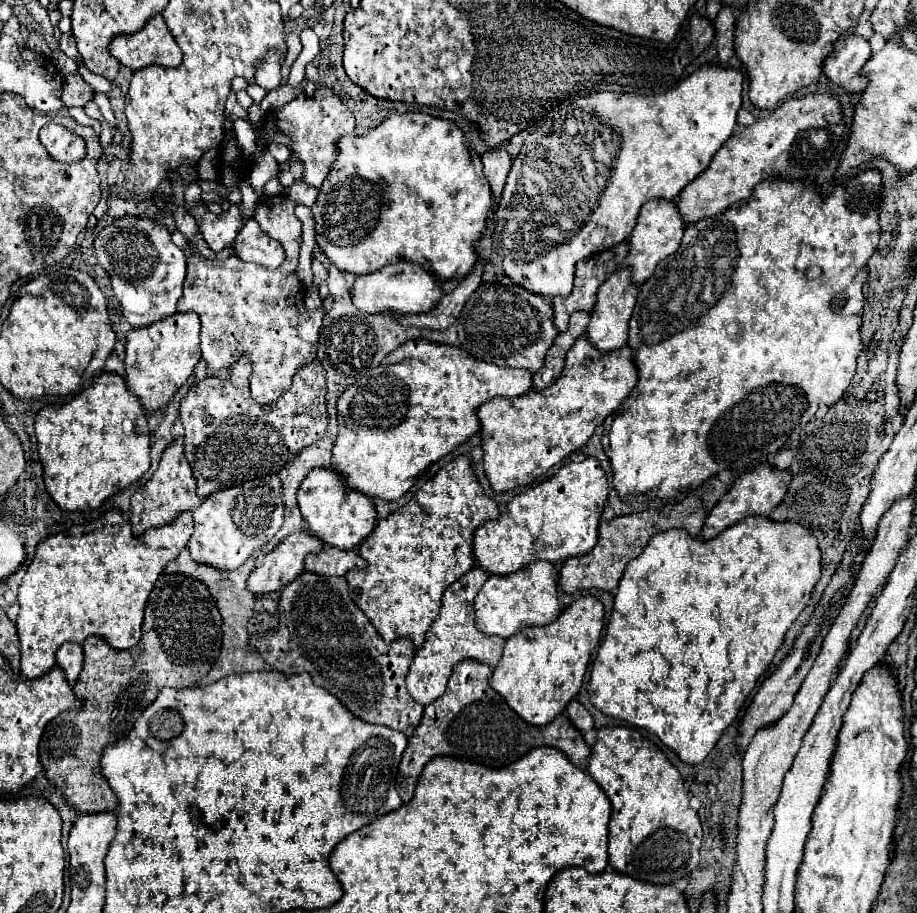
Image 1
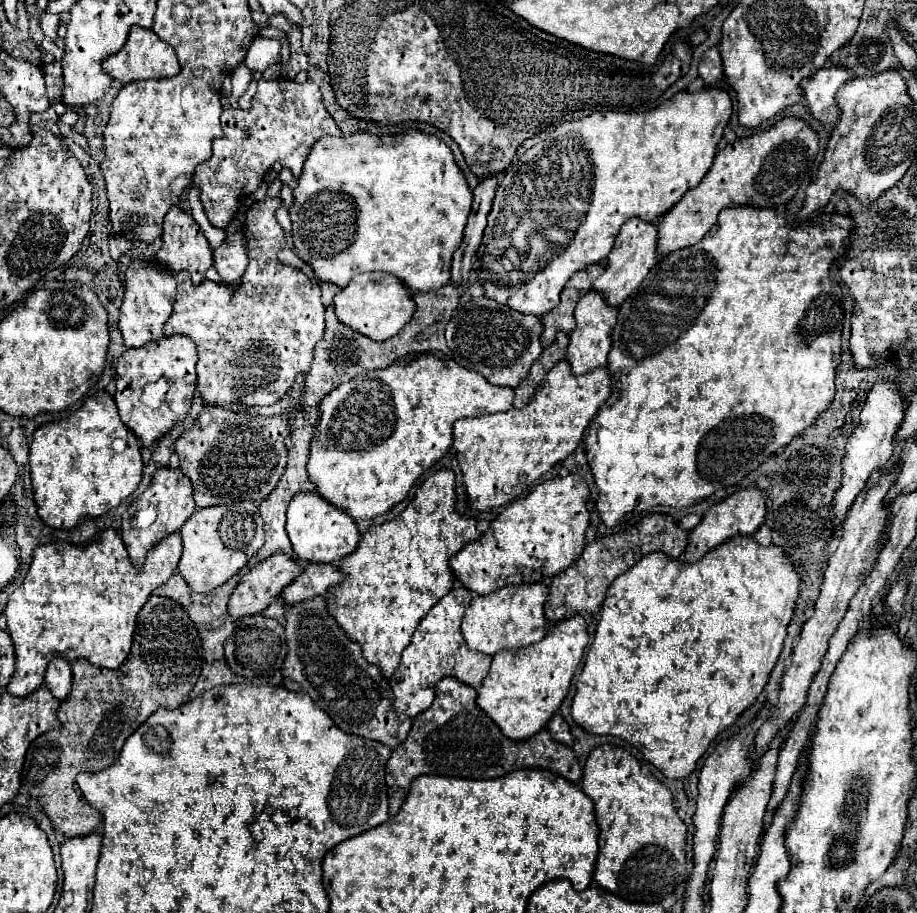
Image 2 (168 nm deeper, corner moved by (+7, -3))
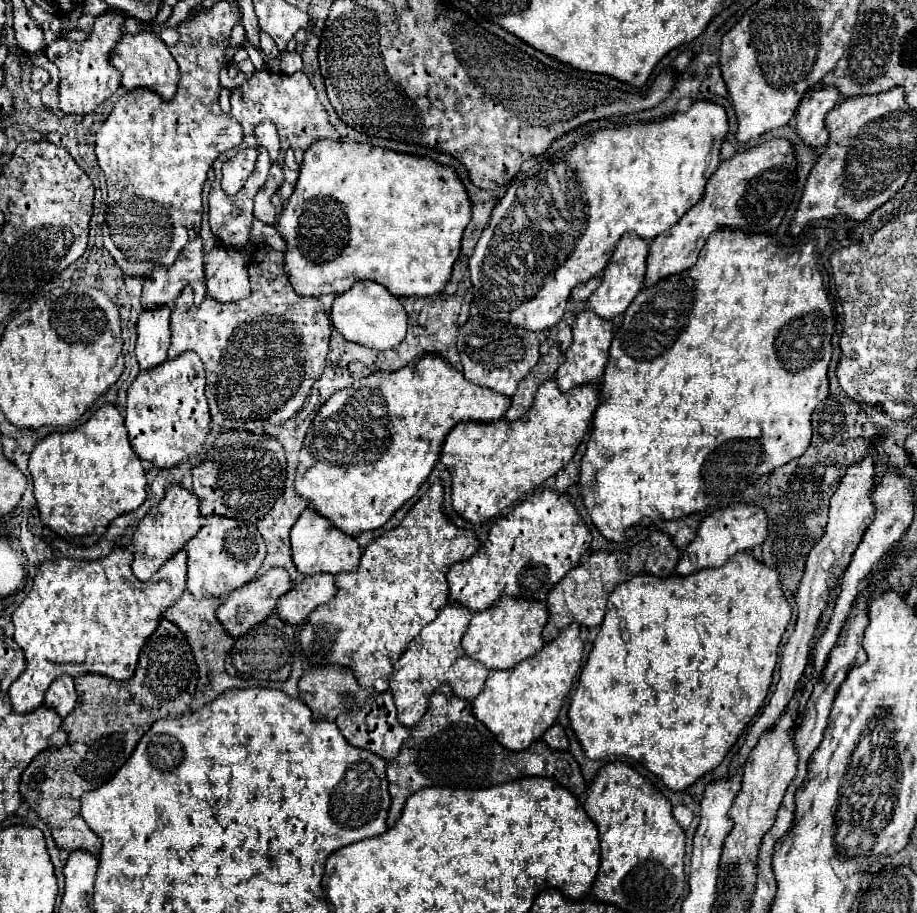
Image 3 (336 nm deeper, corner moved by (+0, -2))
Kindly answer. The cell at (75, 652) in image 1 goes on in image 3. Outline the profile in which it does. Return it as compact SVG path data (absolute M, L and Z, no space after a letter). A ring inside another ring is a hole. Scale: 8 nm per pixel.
M68 674L58 676L50 684L46 692L46 700L44 700L44 704L52 706L60 714L60 718L66 718L72 712L72 708L76 706L76 702L78 702L78 694L74 688L74 678Z

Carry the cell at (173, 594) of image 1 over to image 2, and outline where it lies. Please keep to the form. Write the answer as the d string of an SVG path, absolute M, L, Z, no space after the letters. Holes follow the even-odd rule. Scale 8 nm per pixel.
M153 595L139 613L137 629L133 635L133 647L125 665L111 671L111 669L93 667L85 659L81 661L77 659L71 663L73 691L57 709L57 719L61 721L61 729L47 731L31 743L21 771L23 787L27 787L29 795L39 801L53 829L57 829L65 837L83 837L97 831L97 827L101 827L101 813L93 811L91 805L77 793L77 785L73 779L77 777L77 773L97 773L113 765L119 757L121 747L125 745L125 739L133 731L137 731L141 723L145 723L145 715L151 715L159 707L165 707L165 709L181 707L189 699L189 693L195 687L197 677L201 673L199 657L201 657L201 639L197 637L197 629L193 627L187 613L175 601Z

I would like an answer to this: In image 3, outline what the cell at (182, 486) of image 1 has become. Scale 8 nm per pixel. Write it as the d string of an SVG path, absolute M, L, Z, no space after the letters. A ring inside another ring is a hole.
M170 484L166 488L164 498L150 508L150 512L140 520L134 538L132 538L132 546L134 546L134 562L132 562L132 572L138 580L146 582L150 580L150 576L162 566L162 562L166 562L166 558L170 558L174 552L178 552L188 538L192 538L192 534L196 534L196 530L200 528L200 502L198 496L190 490L186 490L182 484Z

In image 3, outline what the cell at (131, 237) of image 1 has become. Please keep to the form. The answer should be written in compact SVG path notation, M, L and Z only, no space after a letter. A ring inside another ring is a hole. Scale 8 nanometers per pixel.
M156 306L140 312L136 322L138 340L136 340L136 358L142 370L154 368L168 358L170 346L170 314L168 306Z

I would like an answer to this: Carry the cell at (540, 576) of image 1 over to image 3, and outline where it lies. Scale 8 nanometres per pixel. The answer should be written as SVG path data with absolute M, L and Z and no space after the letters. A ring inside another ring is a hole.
M504 598L498 604L490 606L488 610L480 610L470 620L468 630L462 636L464 652L488 666L494 668L514 668L524 658L534 656L542 650L542 630L548 622L548 606L538 600L524 600L524 598Z

